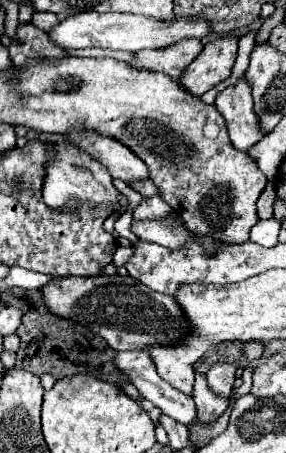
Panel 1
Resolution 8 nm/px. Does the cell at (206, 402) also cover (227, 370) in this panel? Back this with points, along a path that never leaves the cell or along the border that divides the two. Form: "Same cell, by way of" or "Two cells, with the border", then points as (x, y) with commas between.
Two cells, with the border (206, 375), (210, 389), (213, 390), (214, 393), (217, 393), (218, 395), (224, 397), (230, 397)

